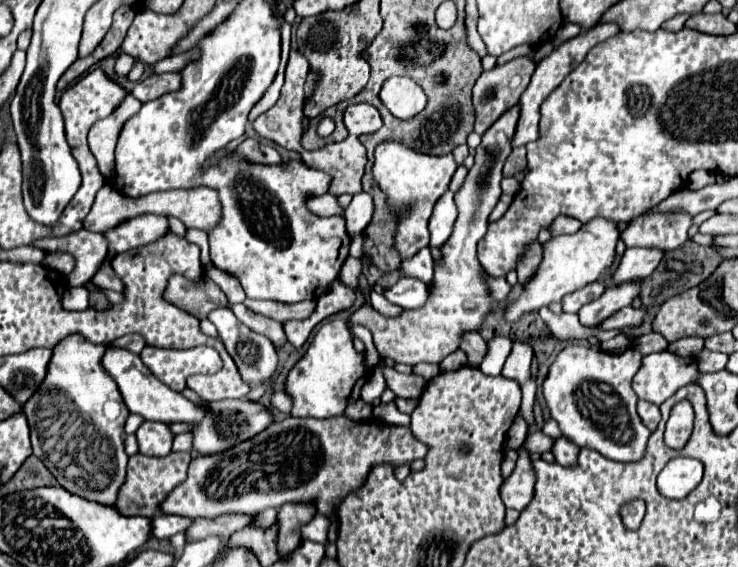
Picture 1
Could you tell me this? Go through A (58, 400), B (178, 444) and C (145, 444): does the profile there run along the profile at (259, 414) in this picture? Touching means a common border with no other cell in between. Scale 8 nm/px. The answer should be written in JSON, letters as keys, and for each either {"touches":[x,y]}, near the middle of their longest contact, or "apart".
{"A":{"touches":[115,381]},"B":{"touches":[191,440]},"C":{"touches":[157,421]}}

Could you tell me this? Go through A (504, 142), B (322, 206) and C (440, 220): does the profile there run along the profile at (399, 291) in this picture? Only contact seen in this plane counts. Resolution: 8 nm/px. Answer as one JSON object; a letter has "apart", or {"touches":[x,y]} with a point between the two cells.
{"A":{"touches":[423,304]},"B":"apart","C":"apart"}

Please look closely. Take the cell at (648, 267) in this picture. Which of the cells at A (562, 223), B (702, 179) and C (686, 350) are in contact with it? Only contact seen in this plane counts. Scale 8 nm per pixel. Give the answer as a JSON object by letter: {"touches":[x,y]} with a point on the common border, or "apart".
{"A":"apart","B":"apart","C":"apart"}

